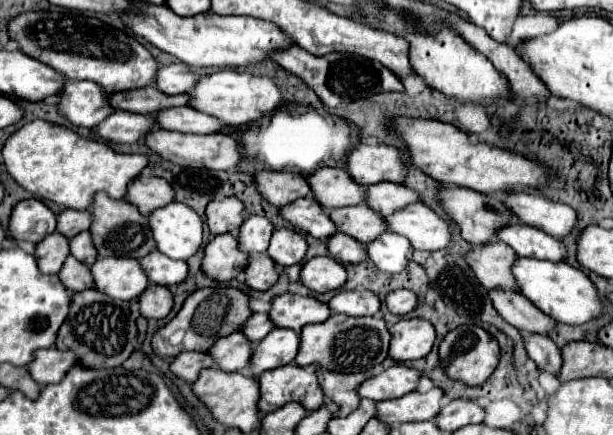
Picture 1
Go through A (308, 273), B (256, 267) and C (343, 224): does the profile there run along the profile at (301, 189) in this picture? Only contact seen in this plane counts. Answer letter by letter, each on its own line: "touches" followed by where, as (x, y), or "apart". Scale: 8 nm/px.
A: apart
B: apart
C: apart

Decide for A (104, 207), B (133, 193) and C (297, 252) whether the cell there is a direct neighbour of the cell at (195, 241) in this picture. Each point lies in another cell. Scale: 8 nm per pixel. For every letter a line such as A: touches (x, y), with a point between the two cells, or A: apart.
A: touches (151, 232)
B: touches (160, 207)
C: apart

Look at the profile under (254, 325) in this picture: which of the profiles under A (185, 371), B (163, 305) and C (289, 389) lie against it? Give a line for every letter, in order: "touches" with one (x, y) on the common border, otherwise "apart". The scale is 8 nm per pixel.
A: apart
B: apart
C: apart

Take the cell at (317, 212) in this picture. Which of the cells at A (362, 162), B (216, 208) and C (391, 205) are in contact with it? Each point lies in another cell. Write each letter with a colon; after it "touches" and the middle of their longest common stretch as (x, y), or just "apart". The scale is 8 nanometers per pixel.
A: apart
B: apart
C: apart

